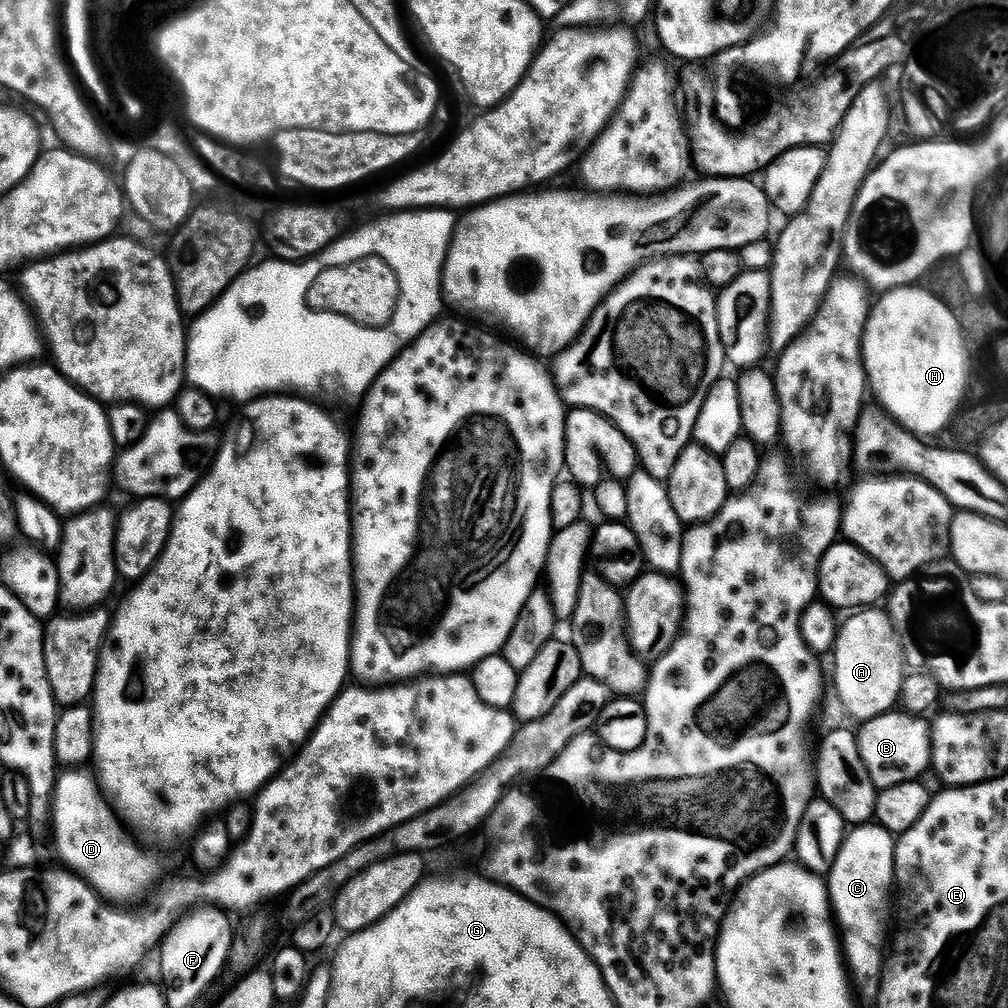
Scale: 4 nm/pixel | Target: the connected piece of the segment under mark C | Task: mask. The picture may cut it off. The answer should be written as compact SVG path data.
M877 824L857 825L846 835L838 858L832 864L826 883L828 885L829 903L833 911L838 932L840 935L841 949L845 963L851 976L856 983L860 983L861 992L868 998L879 995L879 980L883 975L884 953L884 930L888 920L890 908L890 894L895 883L896 870L896 843L893 833L886 831Z

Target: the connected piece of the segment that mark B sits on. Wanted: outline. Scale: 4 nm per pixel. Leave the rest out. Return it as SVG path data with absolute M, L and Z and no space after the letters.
M902 710L887 712L859 725L858 750L877 790L898 786L907 780L920 780L932 763L932 734L927 719L909 716Z

